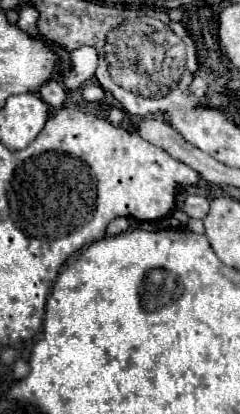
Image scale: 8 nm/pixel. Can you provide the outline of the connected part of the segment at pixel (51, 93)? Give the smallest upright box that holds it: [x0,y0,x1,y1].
[40,81,70,109]

